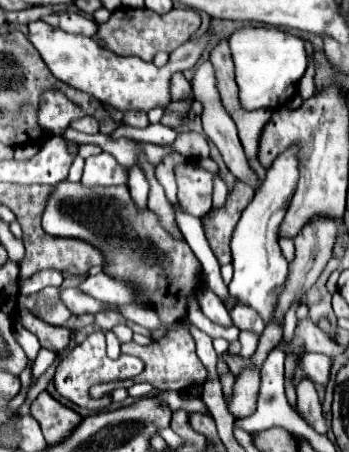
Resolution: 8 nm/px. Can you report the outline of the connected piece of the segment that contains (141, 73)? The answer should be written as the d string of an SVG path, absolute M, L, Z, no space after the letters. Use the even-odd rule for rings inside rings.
M34 21L28 25L28 29L30 29L28 39L38 49L38 53L42 55L44 63L50 67L54 77L96 97L98 101L102 101L118 111L128 111L128 109L148 111L156 105L166 107L172 101L170 99L172 75L192 69L212 39L210 33L204 33L198 39L188 39L182 47L178 47L170 55L170 61L166 67L156 67L154 63L146 63L138 57L118 57L114 51L102 49L90 37L84 37L78 33L68 33L68 31L62 31L60 27L50 27L44 21Z

